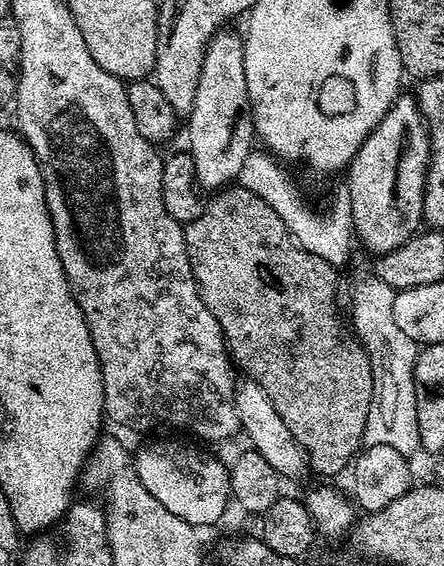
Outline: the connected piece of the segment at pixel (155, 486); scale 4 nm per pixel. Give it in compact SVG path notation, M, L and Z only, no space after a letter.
M153 442L136 451L135 465L143 488L147 488L147 492L167 508L167 512L175 512L179 520L187 520L187 524L202 528L215 525L224 516L225 509L231 506L231 495L227 467L216 453L208 454L200 450L205 448L197 446L184 446L181 442Z

